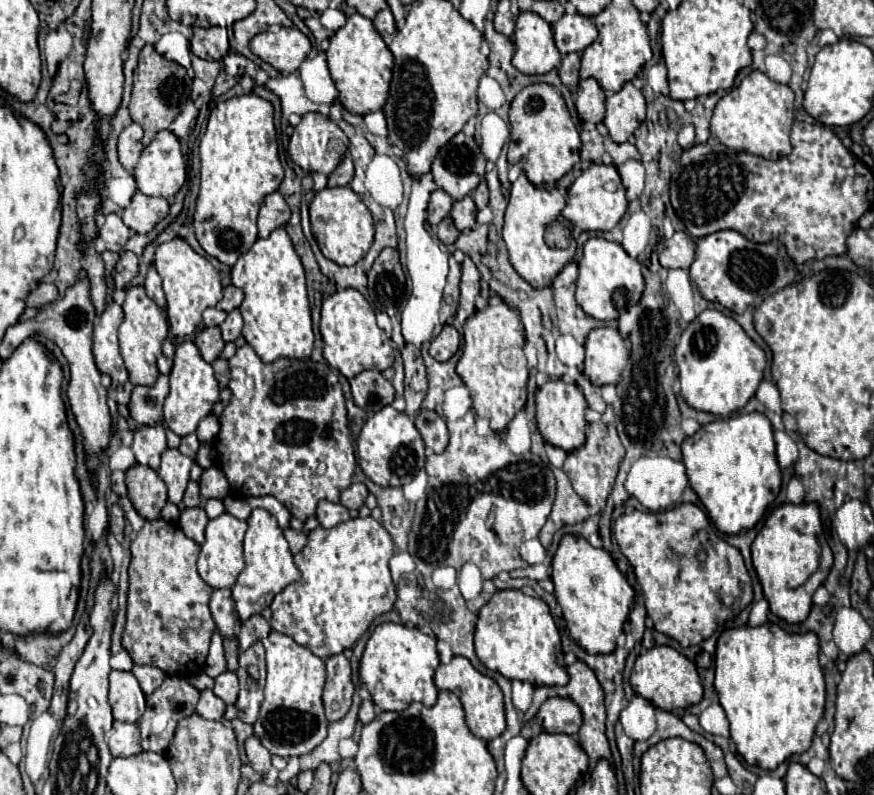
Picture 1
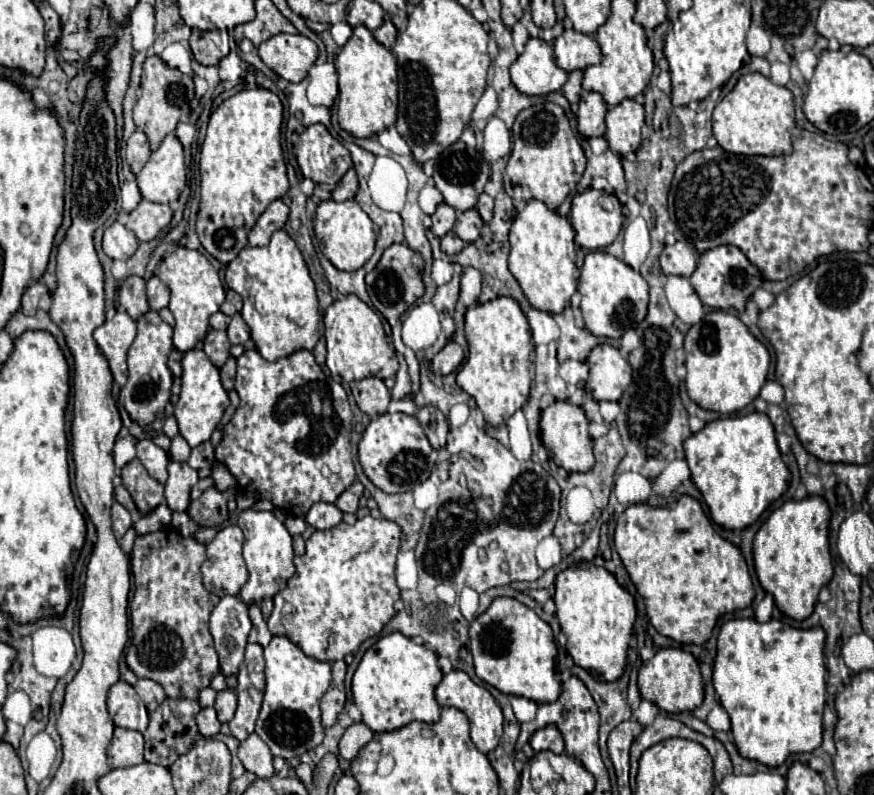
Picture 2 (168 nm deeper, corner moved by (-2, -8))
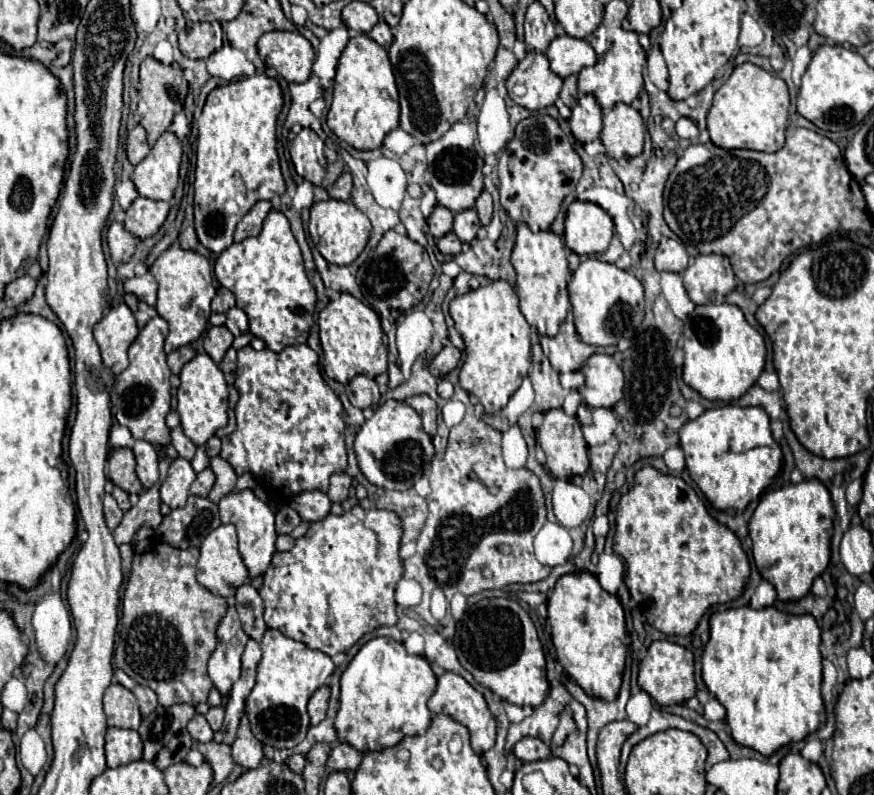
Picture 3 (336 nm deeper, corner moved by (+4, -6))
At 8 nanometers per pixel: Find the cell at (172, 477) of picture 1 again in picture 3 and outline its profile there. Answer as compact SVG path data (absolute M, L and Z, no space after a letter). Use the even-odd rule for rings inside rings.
M176 457L168 469L168 479L160 487L160 499L170 507L184 507L188 499L188 489L192 481L196 479L196 473L190 465L190 461Z

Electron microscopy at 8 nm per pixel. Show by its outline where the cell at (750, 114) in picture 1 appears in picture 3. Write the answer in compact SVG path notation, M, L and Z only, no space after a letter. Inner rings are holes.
M752 63L738 65L728 81L714 93L712 107L708 111L710 139L722 149L754 149L776 153L784 147L788 105L788 87L778 75L772 75Z

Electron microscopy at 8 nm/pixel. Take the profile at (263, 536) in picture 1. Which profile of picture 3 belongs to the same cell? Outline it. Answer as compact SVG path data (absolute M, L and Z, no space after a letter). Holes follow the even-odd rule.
M250 489L222 497L218 507L220 507L222 523L232 523L238 531L240 555L242 555L242 561L248 569L250 579L264 575L272 557L274 557L274 553L276 553L276 537L278 537L278 533L274 529L274 513L270 511L270 507L264 501L260 501Z

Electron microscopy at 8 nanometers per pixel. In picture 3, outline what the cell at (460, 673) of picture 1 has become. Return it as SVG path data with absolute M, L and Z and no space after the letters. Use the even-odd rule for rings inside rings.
M446 671L442 677L438 677L438 687L434 691L434 695L428 701L428 709L432 713L446 713L452 719L456 719L458 723L466 725L470 731L470 741L472 741L472 749L482 755L488 749L492 749L492 745L496 743L496 721L486 705L486 699L480 691L476 691L464 677Z

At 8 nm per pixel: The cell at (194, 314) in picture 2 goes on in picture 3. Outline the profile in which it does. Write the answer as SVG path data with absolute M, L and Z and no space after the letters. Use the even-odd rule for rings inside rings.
M180 245L168 247L150 267L150 273L158 281L158 301L156 301L156 311L162 319L168 321L170 333L164 341L164 351L176 351L192 341L196 341L210 317L210 301L216 295L216 289L212 285L212 267L206 257L198 255L196 251L186 251L180 249Z

